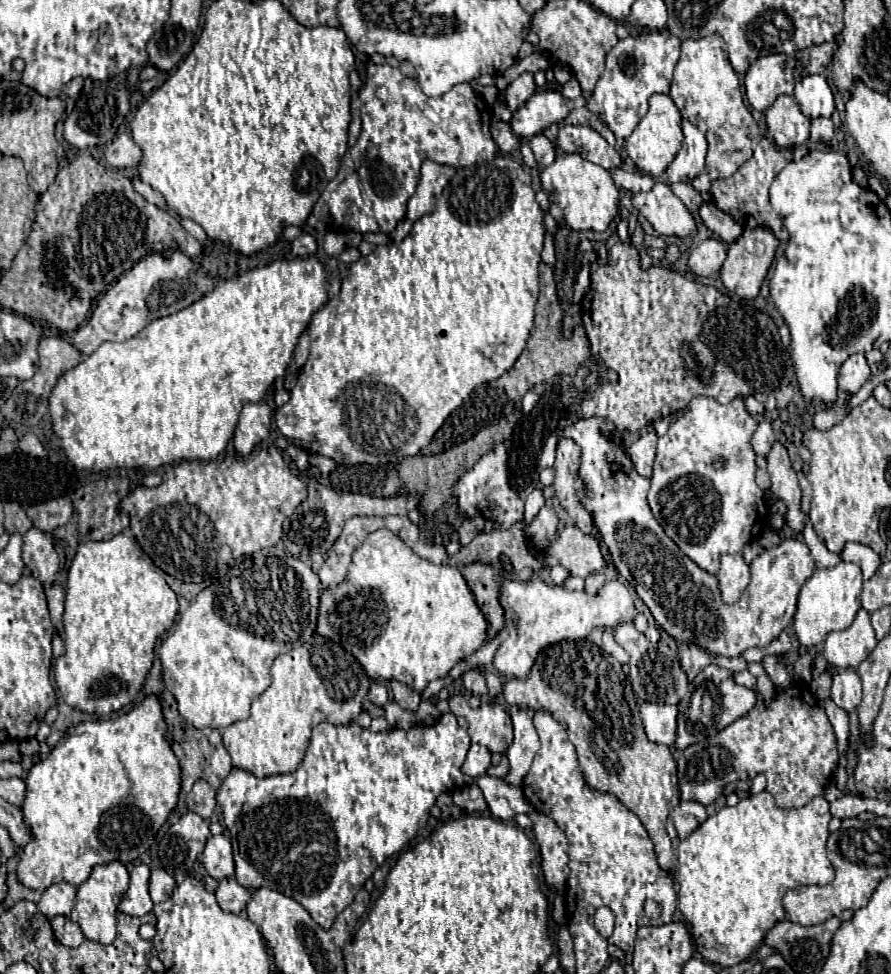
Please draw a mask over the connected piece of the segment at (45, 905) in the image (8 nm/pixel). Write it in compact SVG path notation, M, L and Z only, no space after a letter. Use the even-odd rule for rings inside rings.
M67 882L53 884L53 886L49 886L49 888L43 892L37 908L39 908L39 912L45 914L49 920L51 920L53 916L57 916L57 914L69 916L71 910L73 910L73 906L75 906L75 892L77 892L77 888L71 886L71 884L67 884Z

